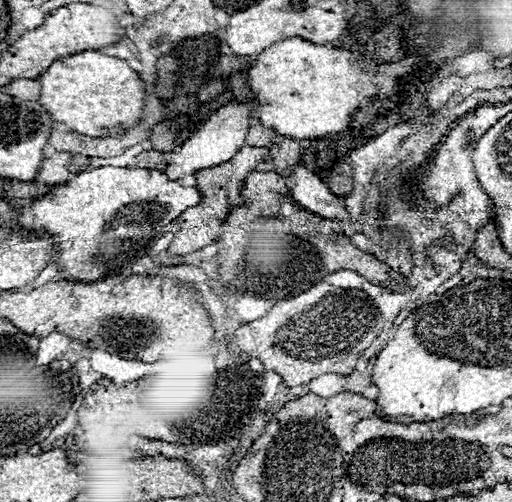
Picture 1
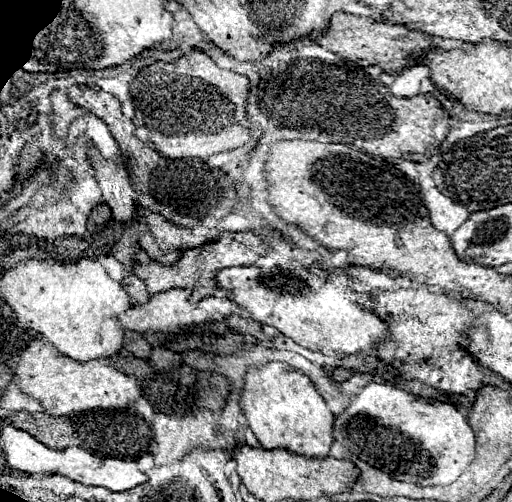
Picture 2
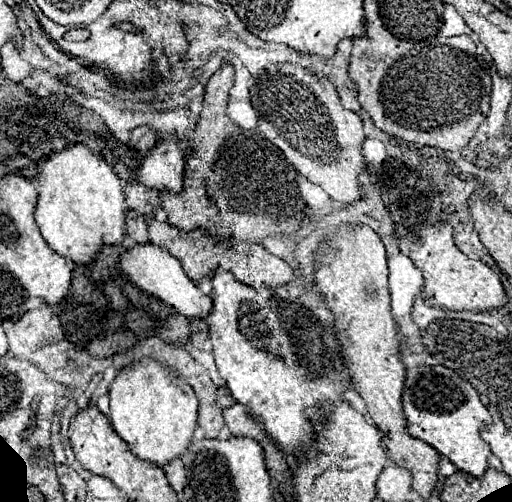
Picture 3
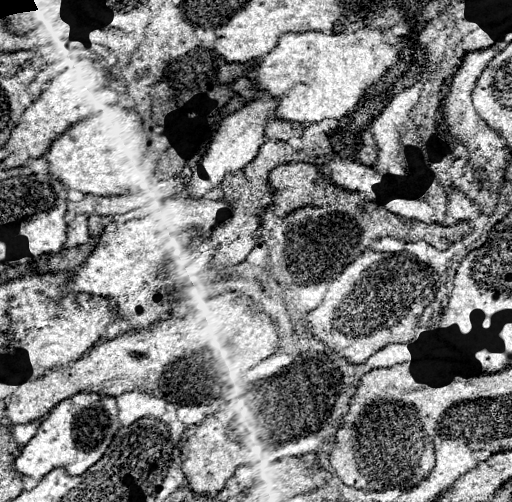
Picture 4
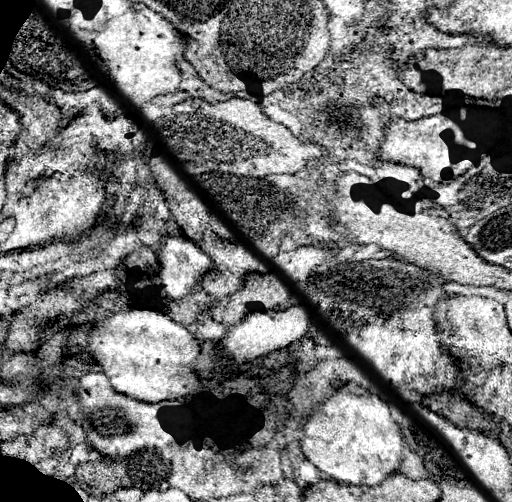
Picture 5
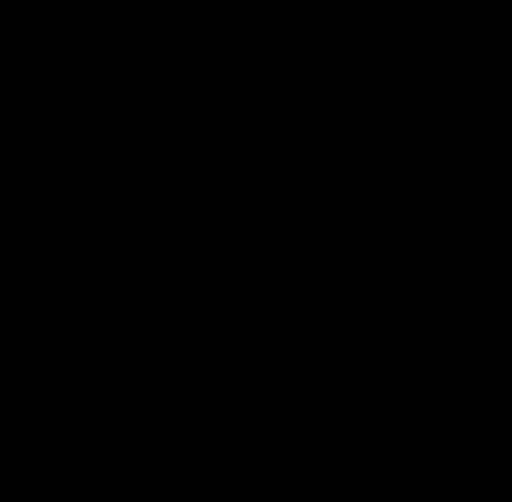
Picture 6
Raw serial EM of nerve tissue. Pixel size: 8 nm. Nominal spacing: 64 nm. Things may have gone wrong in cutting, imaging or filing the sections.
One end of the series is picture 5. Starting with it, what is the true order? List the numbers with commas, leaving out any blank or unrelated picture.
5, 3, 1, 4, 2

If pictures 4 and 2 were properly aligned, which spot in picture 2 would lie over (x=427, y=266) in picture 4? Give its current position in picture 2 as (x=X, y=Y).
(x=139, y=95)

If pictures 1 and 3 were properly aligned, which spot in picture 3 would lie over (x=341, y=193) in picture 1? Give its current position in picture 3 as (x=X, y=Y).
(x=155, y=126)

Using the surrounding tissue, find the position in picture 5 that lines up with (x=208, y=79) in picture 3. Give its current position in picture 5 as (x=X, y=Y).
(x=135, y=151)

